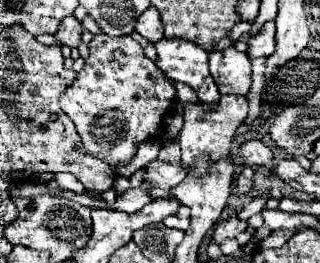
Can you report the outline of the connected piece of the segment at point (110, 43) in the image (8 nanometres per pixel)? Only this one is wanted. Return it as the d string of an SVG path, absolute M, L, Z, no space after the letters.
M96 35L88 47L90 55L76 81L60 97L60 105L74 121L84 149L110 167L118 167L134 157L142 141L158 139L164 113L176 101L176 89L132 37Z

